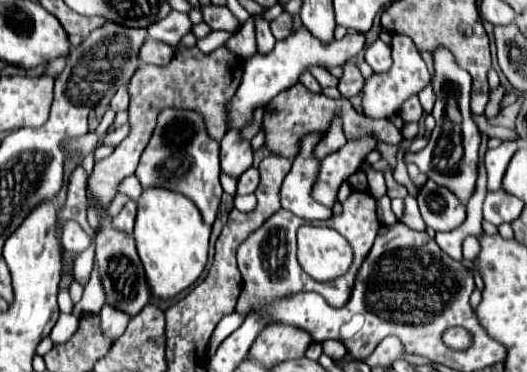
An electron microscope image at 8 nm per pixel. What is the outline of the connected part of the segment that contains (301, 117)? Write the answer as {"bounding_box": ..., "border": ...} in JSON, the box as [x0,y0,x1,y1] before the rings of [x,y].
{"bounding_box":[266,83,402,161],"border":[[[298,83],[298,85],[292,85],[290,89],[284,89],[282,93],[278,93],[272,99],[272,103],[268,105],[268,111],[266,111],[266,147],[274,155],[286,157],[286,159],[292,161],[298,155],[302,137],[306,137],[306,133],[322,133],[322,135],[326,135],[328,129],[330,129],[330,123],[332,123],[332,119],[336,115],[342,117],[342,129],[344,129],[346,139],[360,137],[362,133],[378,133],[380,141],[384,141],[384,143],[398,145],[402,141],[400,131],[388,119],[364,117],[364,115],[354,111],[354,107],[352,107],[352,103],[348,99],[344,99],[344,97],[330,99],[330,97],[322,95],[322,93],[312,93],[302,83]]]}

